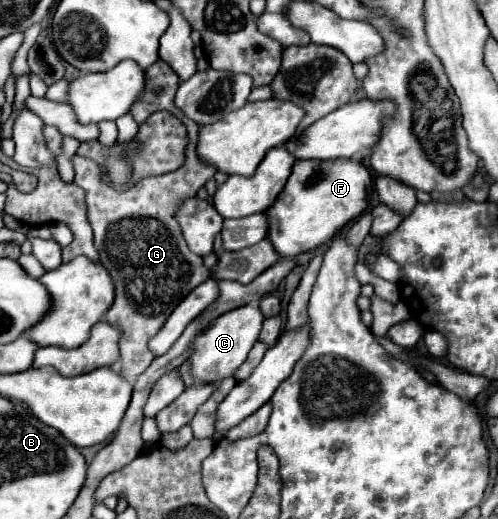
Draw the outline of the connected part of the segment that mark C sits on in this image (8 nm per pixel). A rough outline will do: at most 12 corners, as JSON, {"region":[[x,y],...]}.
{"region":[[244,305],[214,319],[188,357],[216,385],[246,361],[264,315]]}

